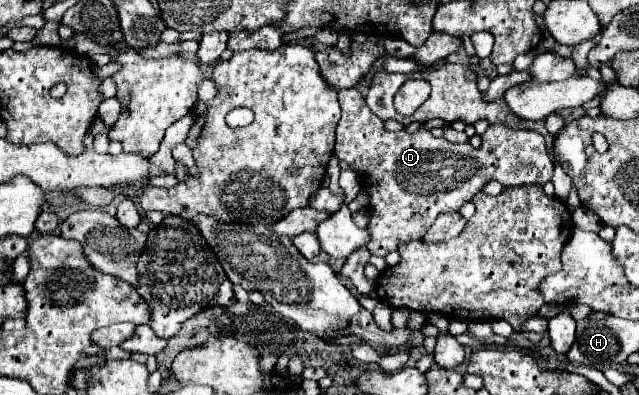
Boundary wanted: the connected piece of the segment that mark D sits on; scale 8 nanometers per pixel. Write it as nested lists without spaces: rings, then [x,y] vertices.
[[[356,88],[340,90],[340,108],[342,118],[336,128],[336,156],[344,160],[360,178],[370,194],[368,204],[368,232],[370,242],[366,248],[374,256],[386,256],[388,252],[394,252],[400,242],[420,240],[428,228],[434,224],[438,214],[446,212],[458,212],[464,202],[472,200],[476,192],[482,190],[482,186],[490,180],[498,180],[502,186],[524,186],[524,184],[540,184],[544,186],[552,178],[552,158],[548,156],[544,136],[534,130],[516,130],[504,124],[492,124],[482,136],[482,146],[476,150],[466,144],[452,144],[444,138],[434,138],[430,130],[418,130],[414,134],[408,132],[388,132],[384,130],[384,124],[378,116],[370,112],[370,108],[364,102],[364,96]]]

